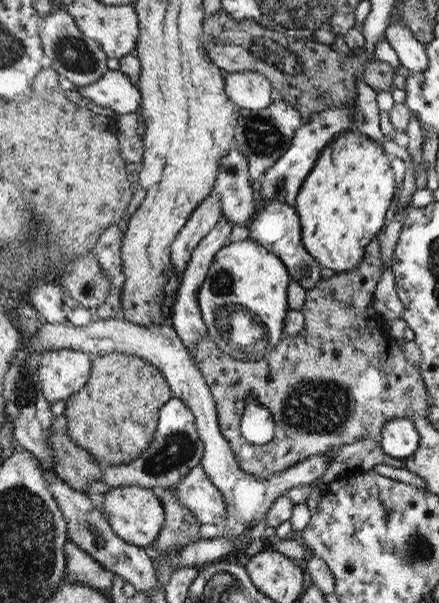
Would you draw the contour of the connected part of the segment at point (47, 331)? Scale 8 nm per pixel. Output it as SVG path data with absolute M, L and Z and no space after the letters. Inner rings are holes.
M119 317L94 320L85 326L46 322L45 326L30 336L28 340L29 350L35 354L43 352L43 350L54 351L60 348L85 351L92 356L97 355L97 352L129 352L129 354L139 354L139 356L151 360L153 364L162 369L172 383L173 395L188 403L196 415L201 437L207 447L202 465L209 473L213 483L225 496L227 517L225 517L225 524L222 526L222 535L237 542L237 546L233 552L230 552L231 554L244 554L248 546L247 541L245 539L243 541L237 540L243 534L247 534L257 522L266 518L271 505L280 497L285 496L287 491L301 485L309 485L316 479L323 477L329 463L340 449L340 447L334 447L328 453L314 455L300 464L293 465L292 468L285 469L285 472L275 473L272 477L264 480L243 471L224 436L217 401L208 378L195 362L194 355L191 354L187 343L183 341L183 337L179 335L179 331L174 325L168 326L162 323L149 327L149 325L142 325Z

